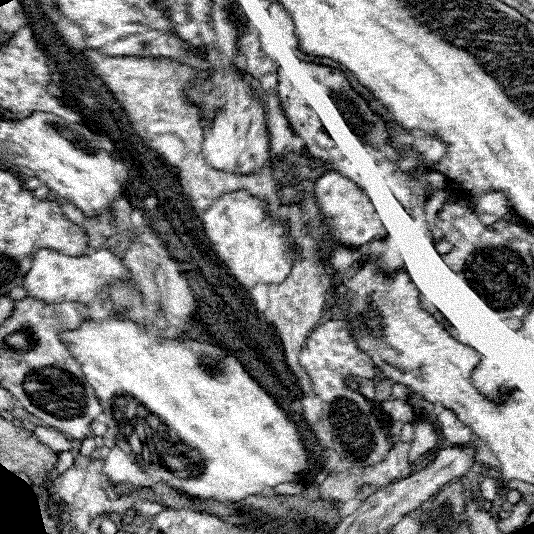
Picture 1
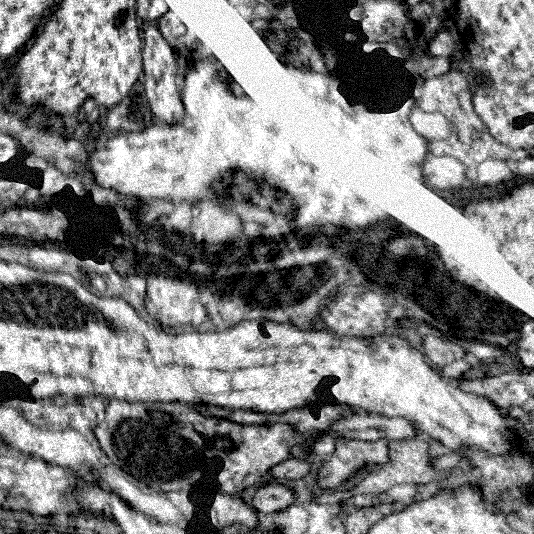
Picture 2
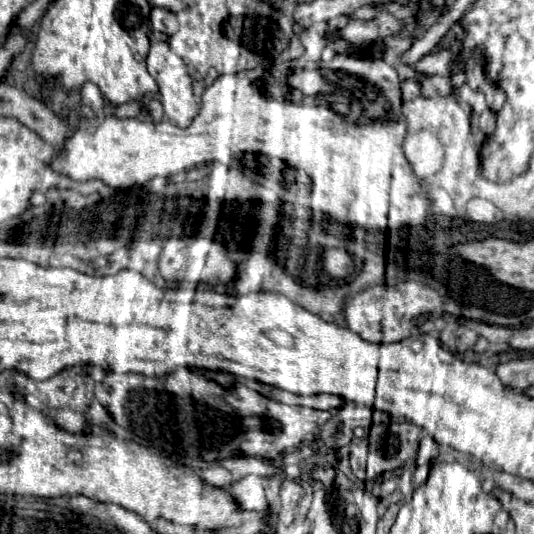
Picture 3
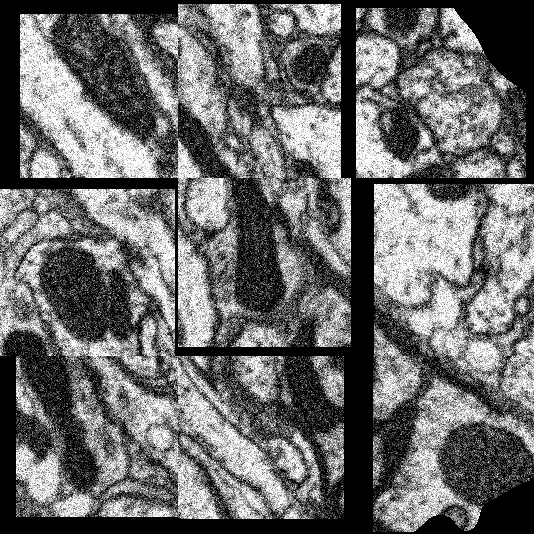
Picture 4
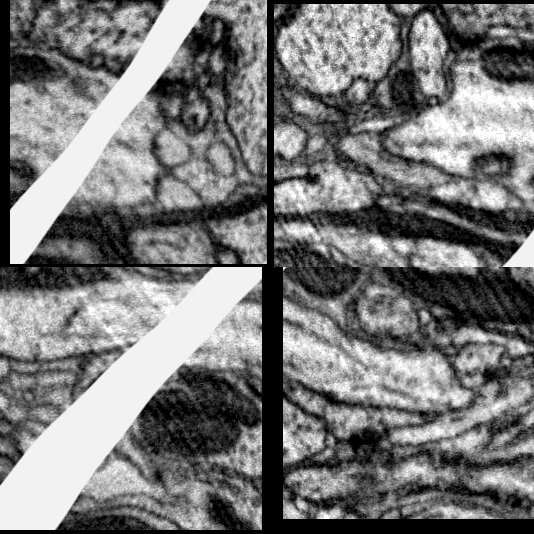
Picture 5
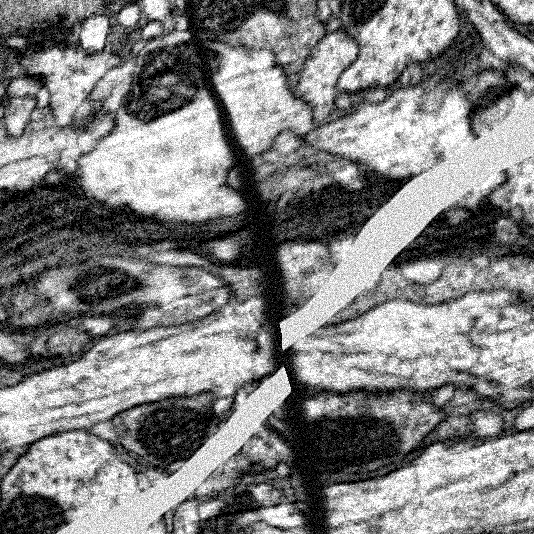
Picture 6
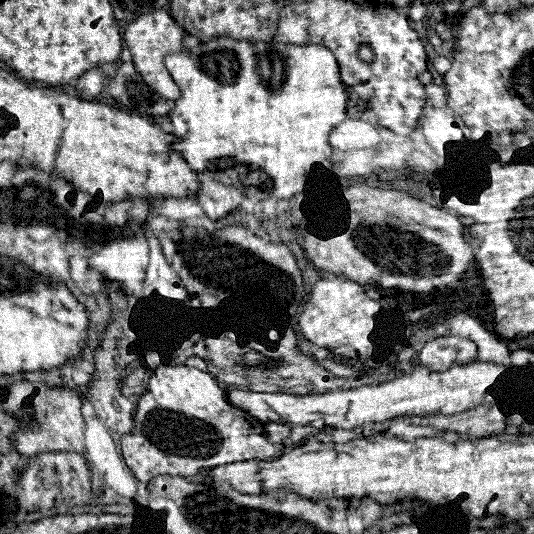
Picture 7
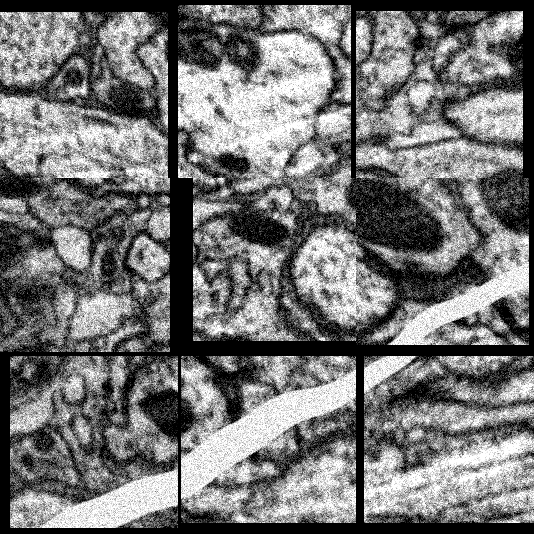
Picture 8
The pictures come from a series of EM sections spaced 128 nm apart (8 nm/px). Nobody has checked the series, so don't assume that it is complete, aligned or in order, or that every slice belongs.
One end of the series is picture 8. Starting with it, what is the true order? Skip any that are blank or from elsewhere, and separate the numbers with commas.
8, 7, 4, 5, 2, 3, 6, 1

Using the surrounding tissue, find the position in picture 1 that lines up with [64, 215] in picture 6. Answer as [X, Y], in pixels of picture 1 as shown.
[318, 460]

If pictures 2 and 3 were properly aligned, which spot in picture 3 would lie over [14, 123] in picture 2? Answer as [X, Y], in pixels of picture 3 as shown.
[17, 109]

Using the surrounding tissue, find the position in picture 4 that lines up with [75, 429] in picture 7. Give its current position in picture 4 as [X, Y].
[16, 202]

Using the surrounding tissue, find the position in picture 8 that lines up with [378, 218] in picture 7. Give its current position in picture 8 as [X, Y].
[365, 179]

